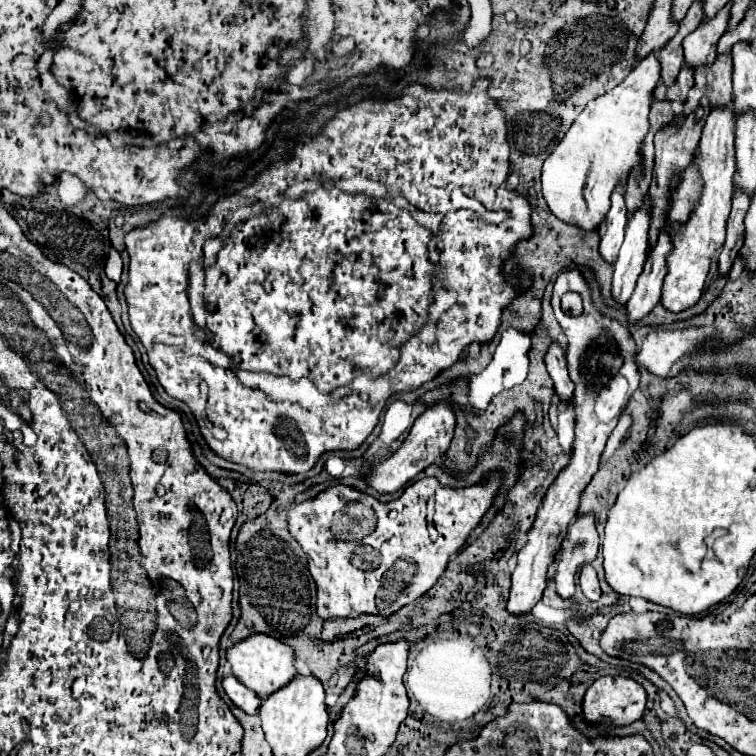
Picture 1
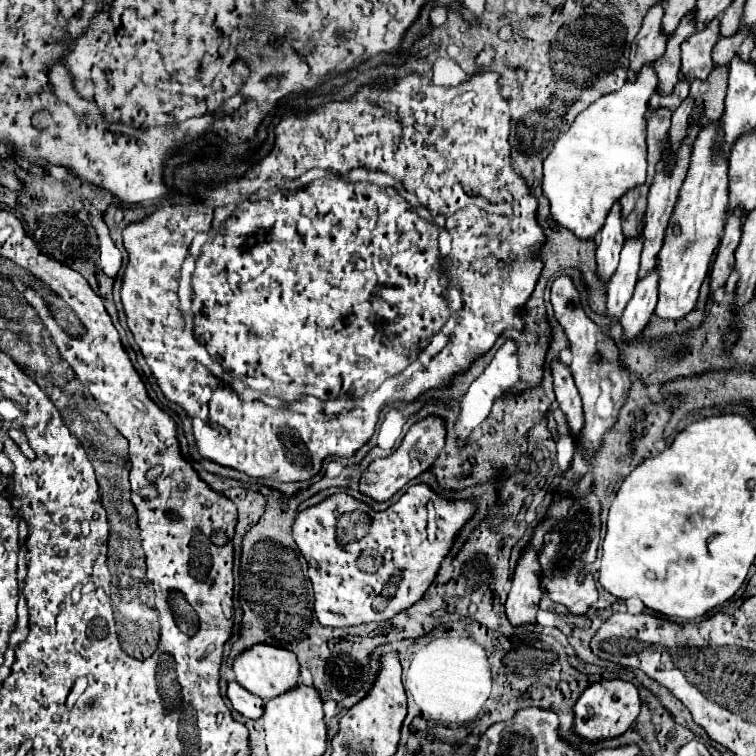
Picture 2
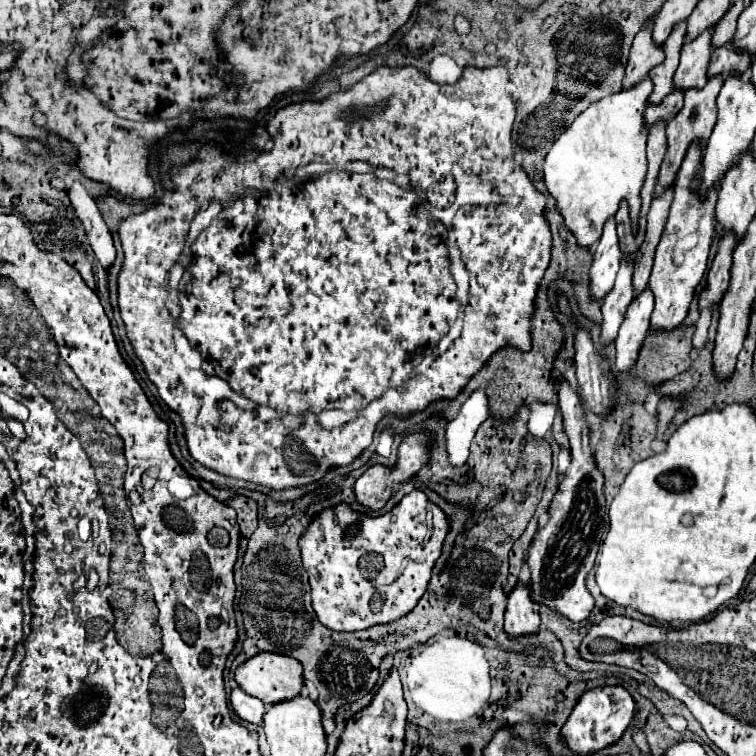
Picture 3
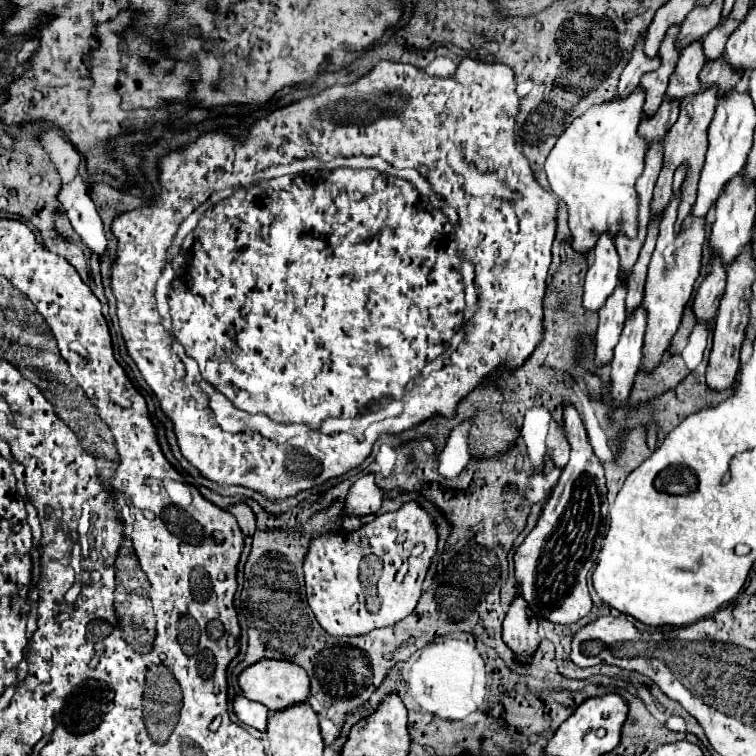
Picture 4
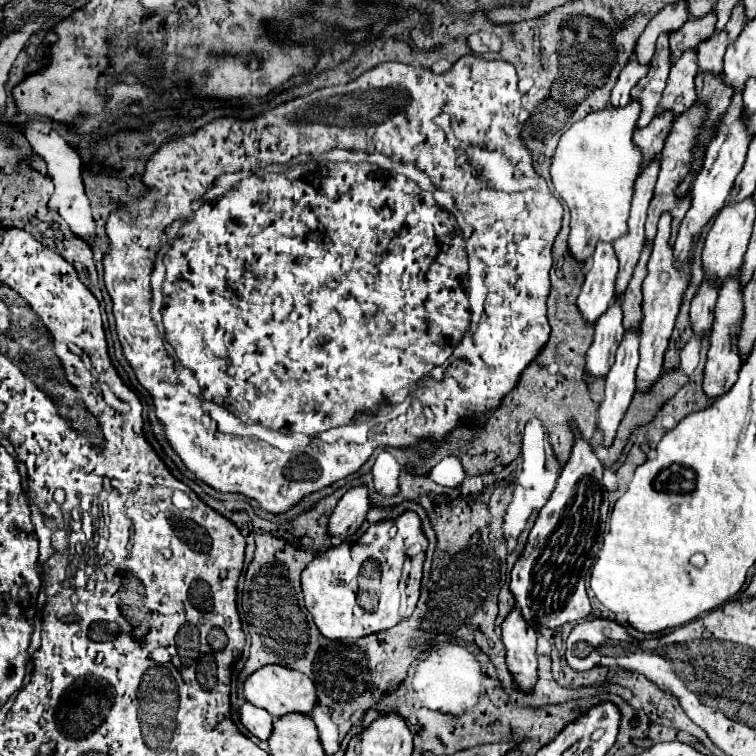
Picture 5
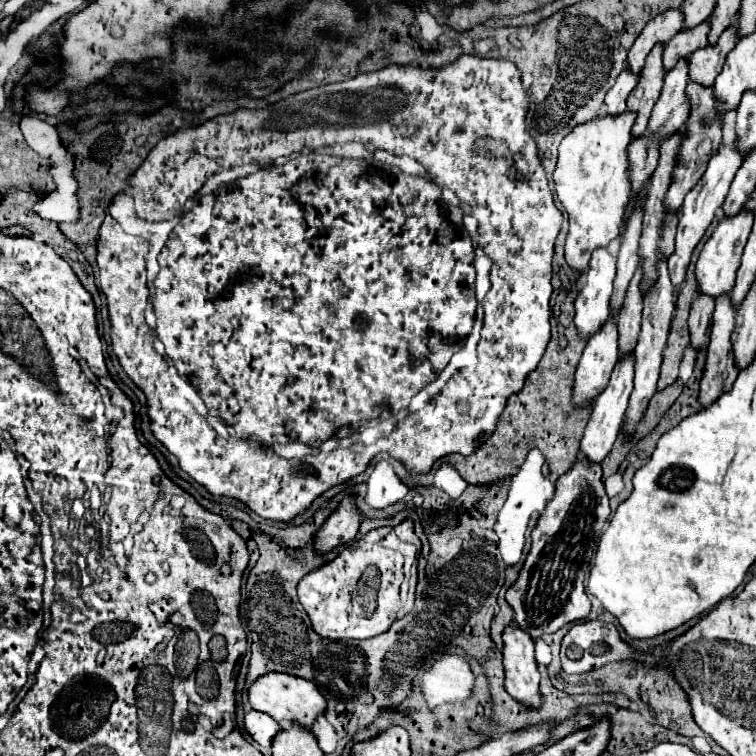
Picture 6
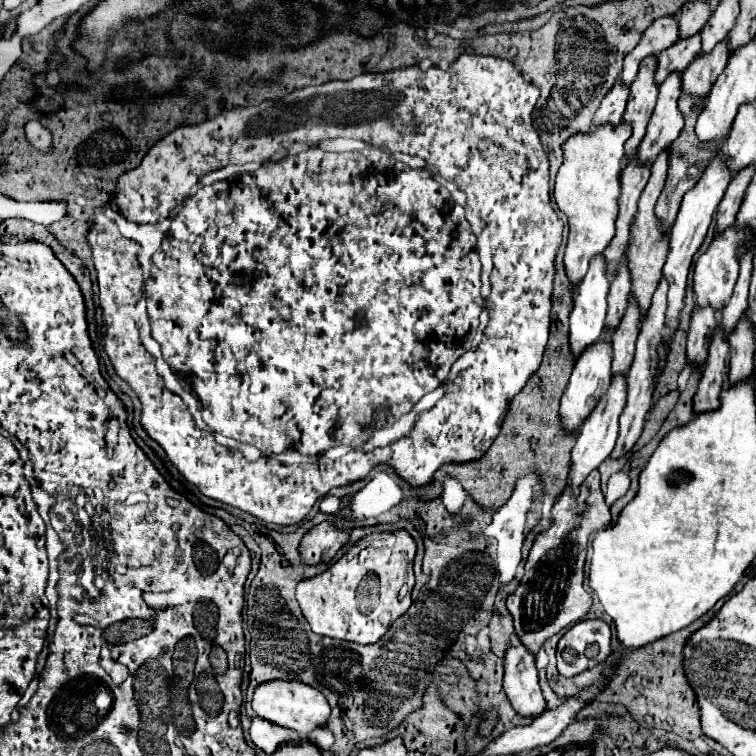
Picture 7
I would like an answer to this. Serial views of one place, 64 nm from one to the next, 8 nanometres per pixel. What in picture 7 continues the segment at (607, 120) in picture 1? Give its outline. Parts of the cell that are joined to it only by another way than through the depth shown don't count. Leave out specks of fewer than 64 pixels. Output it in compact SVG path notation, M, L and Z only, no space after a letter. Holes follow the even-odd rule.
M622 122L616 130L596 130L594 134L580 134L564 144L564 164L556 176L554 200L560 212L568 216L570 236L564 254L564 270L572 286L578 286L588 272L590 260L604 252L614 238L616 206L620 196L620 172L624 160L624 144L632 128Z

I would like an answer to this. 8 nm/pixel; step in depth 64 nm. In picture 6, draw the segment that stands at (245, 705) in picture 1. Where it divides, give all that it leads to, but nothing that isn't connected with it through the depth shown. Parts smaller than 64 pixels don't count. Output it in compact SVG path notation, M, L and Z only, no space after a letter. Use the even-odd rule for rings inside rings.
M256 710L248 712L244 722L246 722L248 734L250 734L260 746L264 746L264 748L270 748L272 740L274 740L276 734L282 730L280 724L276 724L272 718L268 718L266 714L260 714L260 712L256 712Z

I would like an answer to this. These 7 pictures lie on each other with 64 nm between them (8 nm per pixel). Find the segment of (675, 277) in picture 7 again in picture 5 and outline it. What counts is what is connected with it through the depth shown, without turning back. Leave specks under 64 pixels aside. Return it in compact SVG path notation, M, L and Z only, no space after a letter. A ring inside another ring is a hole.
M736 120L732 126L720 124L716 138L712 138L712 142L708 144L708 154L704 158L704 170L696 176L696 182L692 184L690 208L688 208L680 228L678 228L678 238L674 244L674 266L676 268L680 268L688 262L694 238L700 236L702 228L710 222L712 216L716 216L720 212L720 206L724 206L724 202L728 200L728 194L732 190L732 182L734 182L736 174L740 172L740 166L744 164L748 144L750 144L750 138L744 134L744 122L742 120Z

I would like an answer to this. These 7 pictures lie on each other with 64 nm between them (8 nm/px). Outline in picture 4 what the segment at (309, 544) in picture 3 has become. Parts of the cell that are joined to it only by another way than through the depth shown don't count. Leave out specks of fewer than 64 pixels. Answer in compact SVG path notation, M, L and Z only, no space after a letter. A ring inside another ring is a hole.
M408 502L396 512L378 516L356 532L332 532L314 538L304 560L304 582L308 606L318 624L330 636L360 636L380 626L394 626L410 616L418 604L426 570L436 554L436 540L432 518L416 502Z

